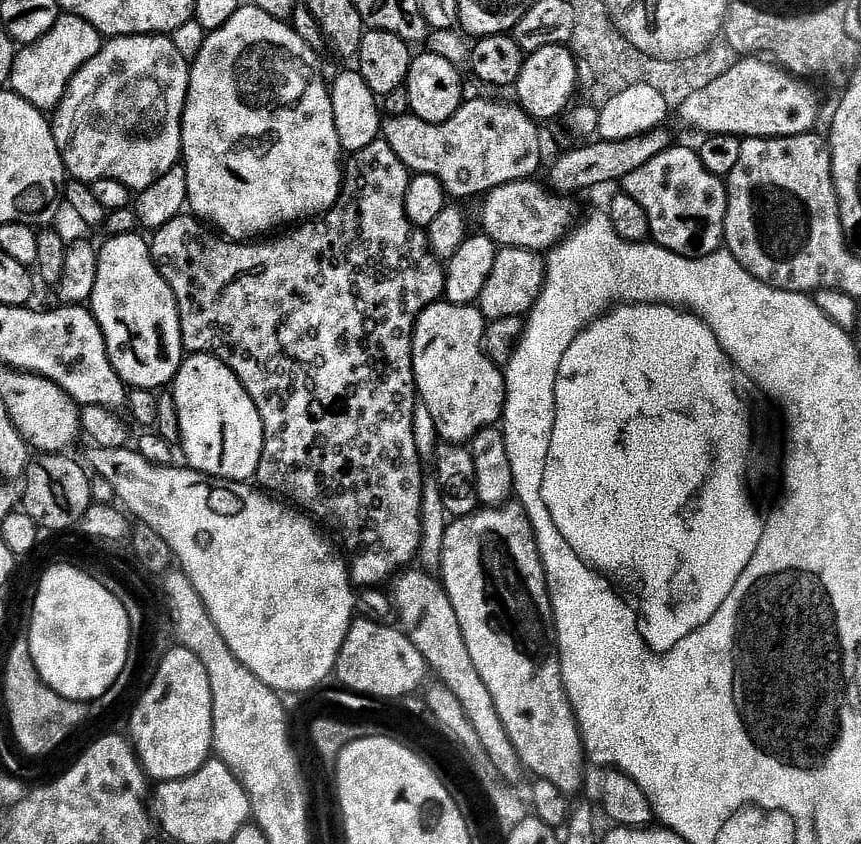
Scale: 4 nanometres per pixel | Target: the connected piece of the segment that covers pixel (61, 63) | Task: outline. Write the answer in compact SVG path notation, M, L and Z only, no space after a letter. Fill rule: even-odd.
M62 14L58 22L38 42L25 44L17 51L12 67L11 91L21 96L25 105L41 110L59 108L61 100L68 95L72 80L80 68L100 53L102 37L90 22L71 14Z

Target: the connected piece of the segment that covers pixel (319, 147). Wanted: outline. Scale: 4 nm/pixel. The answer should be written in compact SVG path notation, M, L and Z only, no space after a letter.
M248 2L248 3L245 3L245 4L244 4L244 5L243 5L243 6L242 6L242 7L240 7L240 8L239 8L239 10L238 10L238 11L237 11L237 12L236 12L236 13L235 13L235 14L234 14L234 18L230 18L230 22L226 22L226 26L222 26L222 27L221 27L221 28L220 28L220 29L219 29L219 30L218 30L218 31L216 31L216 32L210 32L210 33L207 33L207 35L205 35L205 36L204 36L204 37L203 37L203 38L204 38L204 39L205 39L205 40L204 40L204 45L202 45L202 46L201 46L201 48L200 48L200 49L198 49L198 50L197 50L197 52L196 52L196 60L195 60L195 56L194 56L194 59L193 59L193 60L192 60L192 61L191 61L191 64L190 64L190 71L189 71L189 73L188 73L188 97L187 97L187 98L186 98L186 106L185 106L185 107L184 107L184 117L183 117L183 118L182 118L182 142L181 142L181 143L180 143L180 151L181 151L181 153L182 153L182 167L184 167L184 169L185 169L185 170L186 170L186 186L187 186L187 187L188 187L188 202L187 202L187 207L188 207L188 208L189 208L189 209L191 209L191 211L192 211L192 212L193 212L193 213L195 213L195 215L196 215L196 216L197 216L197 217L199 217L199 219L200 219L200 220L201 220L201 221L204 221L204 222L207 222L207 223L208 223L208 224L209 224L209 225L211 225L211 227L212 227L212 228L213 228L213 229L215 229L215 231L216 231L216 232L217 232L217 233L220 233L220 234L223 234L223 235L224 235L224 236L225 236L225 237L227 237L227 239L229 239L229 240L231 240L231 241L233 241L233 242L252 242L252 241L255 241L255 240L256 240L256 239L257 239L257 238L264 238L264 237L267 237L267 236L268 236L268 235L269 235L269 234L272 234L272 233L268 233L268 234L267 234L267 232L272 232L272 231L274 231L274 230L275 230L275 228L280 228L280 227L282 227L282 226L283 226L283 224L288 224L288 225L287 225L287 226L292 226L292 225L295 225L295 224L296 224L296 223L297 223L297 222L304 222L304 221L307 221L307 220L308 220L308 219L309 219L309 218L319 218L319 217L321 217L321 216L323 216L323 215L324 215L324 213L326 213L326 212L329 212L329 210L331 210L331 209L332 209L332 208L333 208L333 206L334 206L334 205L336 205L336 200L337 200L337 199L338 199L338 198L339 198L339 197L340 197L340 189L341 189L341 187L342 187L342 185L343 185L343 182L344 182L344 168L343 168L343 167L342 167L342 160L341 160L341 164L340 164L340 156L341 156L341 157L342 157L342 149L341 149L341 147L340 147L340 138L339 138L339 136L338 136L338 130L337 130L337 129L336 129L336 127L335 127L335 126L334 126L334 106L333 106L333 105L332 105L332 94L331 94L331 91L330 91L330 84L329 84L329 81L328 81L328 80L327 80L327 79L326 79L326 80L325 80L325 81L324 81L324 68L323 68L323 66L322 66L322 65L320 65L320 60L319 60L319 58L318 58L318 57L316 57L316 52L315 52L315 50L314 50L314 49L312 49L312 48L311 48L311 46L310 46L310 45L308 45L308 44L307 44L307 42L306 42L306 41L304 41L304 40L303 40L303 38L302 38L302 37L300 37L300 36L299 36L299 34L298 34L298 33L296 33L296 32L295 32L295 30L294 30L294 29L292 29L292 28L291 28L291 27L292 27L292 26L293 26L293 25L292 25L292 24L291 24L291 23L288 23L288 22L285 22L285 21L282 21L282 20L279 20L279 19L278 19L278 18L270 18L270 14L266 14L266 10L262 10L262 9L261 9L261 8L258 8L258 7L256 7L256 5L255 5L255 3L252 3L252 2Z

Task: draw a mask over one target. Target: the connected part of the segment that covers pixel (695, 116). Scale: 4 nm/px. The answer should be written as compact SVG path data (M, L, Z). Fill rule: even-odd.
M740 58L729 72L713 78L710 86L690 94L690 98L686 98L686 102L679 105L678 112L690 127L702 128L704 133L714 136L801 136L812 132L820 120L820 96L808 84L811 83L807 79L789 72L787 68L781 68L775 62L764 58Z

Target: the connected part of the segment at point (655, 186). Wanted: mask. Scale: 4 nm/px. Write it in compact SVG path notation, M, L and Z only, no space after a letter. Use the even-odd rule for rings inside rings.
M667 147L646 166L626 174L622 192L646 210L651 239L661 248L689 258L712 258L725 247L728 190L721 177L706 170L699 151Z

